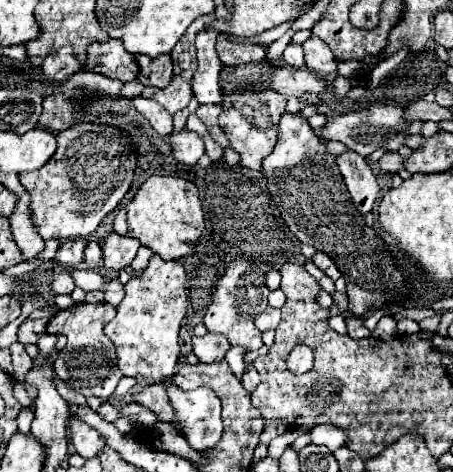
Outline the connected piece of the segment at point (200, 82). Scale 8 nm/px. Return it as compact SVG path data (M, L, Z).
M202 29L196 33L196 47L198 47L198 69L192 79L192 93L200 105L222 101L222 91L218 85L218 75L222 69L222 61L216 55L216 37L214 29Z

